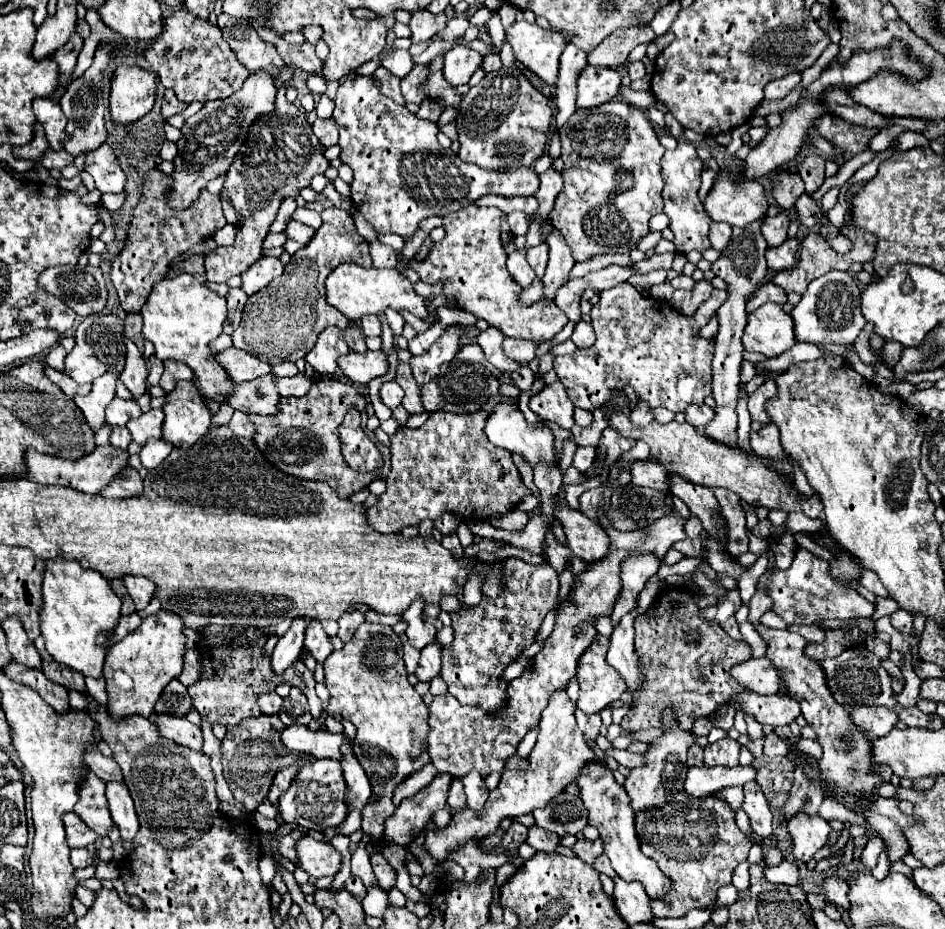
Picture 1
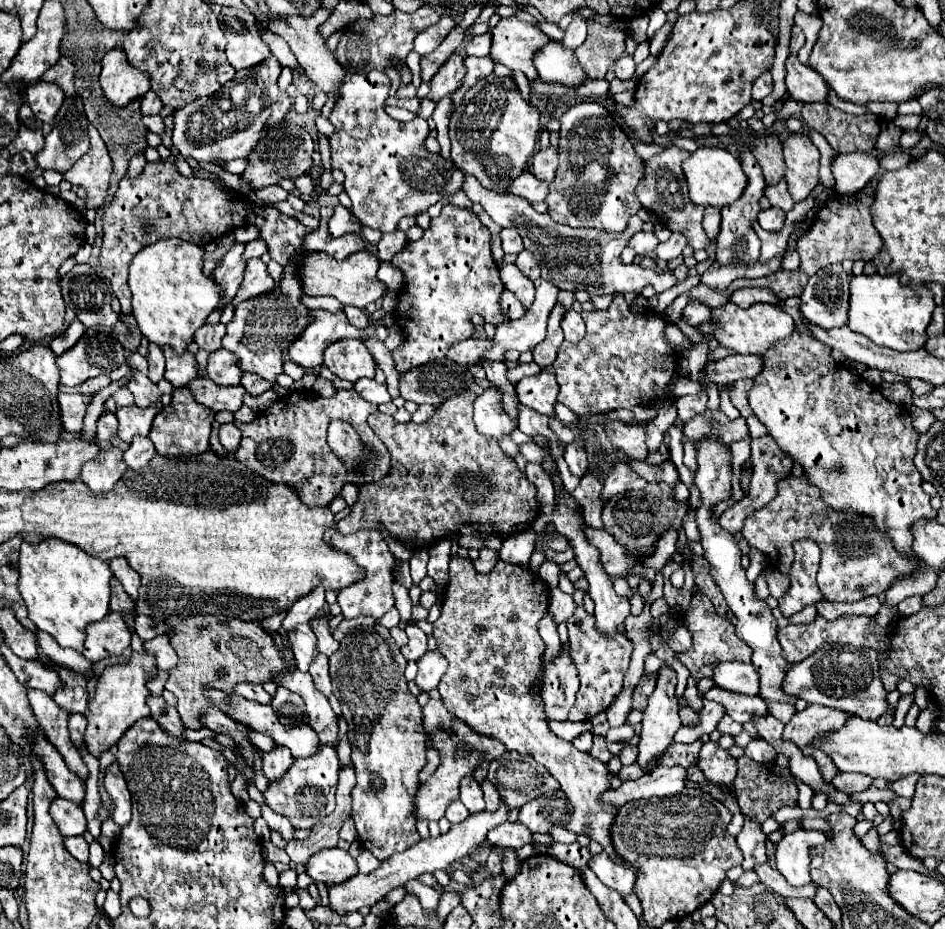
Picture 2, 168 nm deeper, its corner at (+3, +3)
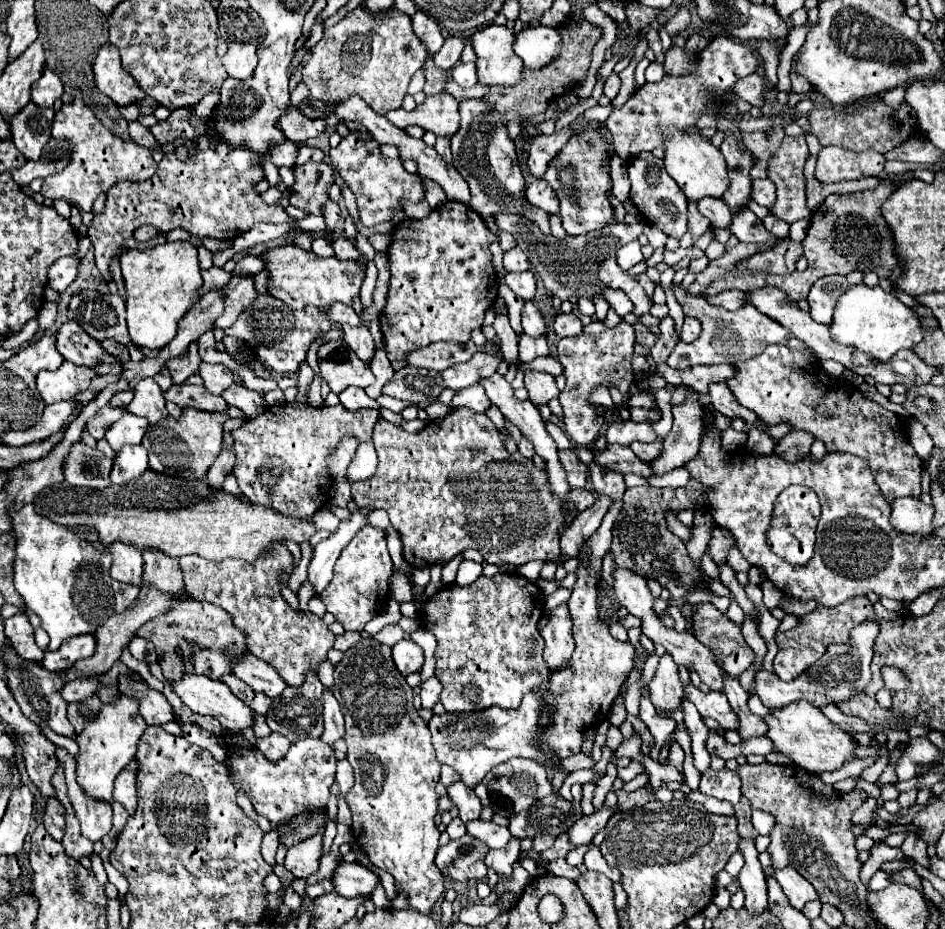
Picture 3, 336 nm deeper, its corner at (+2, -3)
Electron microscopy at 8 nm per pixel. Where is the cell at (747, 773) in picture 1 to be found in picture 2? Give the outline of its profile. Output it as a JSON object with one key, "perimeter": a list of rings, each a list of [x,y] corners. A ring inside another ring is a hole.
{"perimeter":[[[656,767],[650,775],[644,775],[636,781],[622,781],[618,789],[608,789],[600,799],[620,807],[628,801],[674,795],[684,789],[686,769],[684,767]]]}

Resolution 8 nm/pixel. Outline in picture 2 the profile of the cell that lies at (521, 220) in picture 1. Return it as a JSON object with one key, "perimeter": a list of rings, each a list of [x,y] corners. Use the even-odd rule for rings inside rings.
{"perimeter":[[[502,229],[500,231],[500,237],[502,237],[502,249],[506,255],[518,255],[522,251],[522,239],[518,235],[518,231],[512,231],[512,229]]]}

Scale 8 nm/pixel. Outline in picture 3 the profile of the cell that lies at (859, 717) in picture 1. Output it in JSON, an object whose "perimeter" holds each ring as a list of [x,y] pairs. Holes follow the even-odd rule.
{"perimeter":[[[767,735],[743,739],[743,741],[741,741],[739,745],[735,745],[735,747],[741,749],[743,755],[751,755],[751,753],[757,753],[757,755],[769,755],[769,753],[777,753],[773,741],[771,741]]]}

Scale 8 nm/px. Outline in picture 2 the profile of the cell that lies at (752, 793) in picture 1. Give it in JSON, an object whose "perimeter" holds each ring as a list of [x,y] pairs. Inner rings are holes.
{"perimeter":[[[746,819],[742,831],[736,835],[736,843],[744,855],[744,871],[754,871],[756,865],[766,863],[766,835],[760,829],[760,823]]]}

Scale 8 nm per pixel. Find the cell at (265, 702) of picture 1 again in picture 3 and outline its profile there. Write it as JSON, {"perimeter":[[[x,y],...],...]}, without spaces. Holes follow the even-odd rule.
{"perimeter":[[[227,675],[227,677],[223,677],[221,681],[227,683],[229,689],[231,689],[231,693],[233,693],[235,697],[239,697],[241,701],[245,701],[245,703],[253,701],[253,695],[255,695],[255,693],[253,693],[253,689],[249,689],[249,685],[245,685],[245,681],[237,679],[235,675]]]}

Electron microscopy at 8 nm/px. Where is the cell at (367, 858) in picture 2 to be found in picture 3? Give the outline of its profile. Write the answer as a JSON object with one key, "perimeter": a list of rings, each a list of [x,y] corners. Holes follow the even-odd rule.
{"perimeter":[[[377,883],[375,893],[371,893],[371,901],[373,901],[377,907],[391,907],[391,901],[387,899],[385,889],[383,889],[383,885],[381,885],[381,883]]]}

